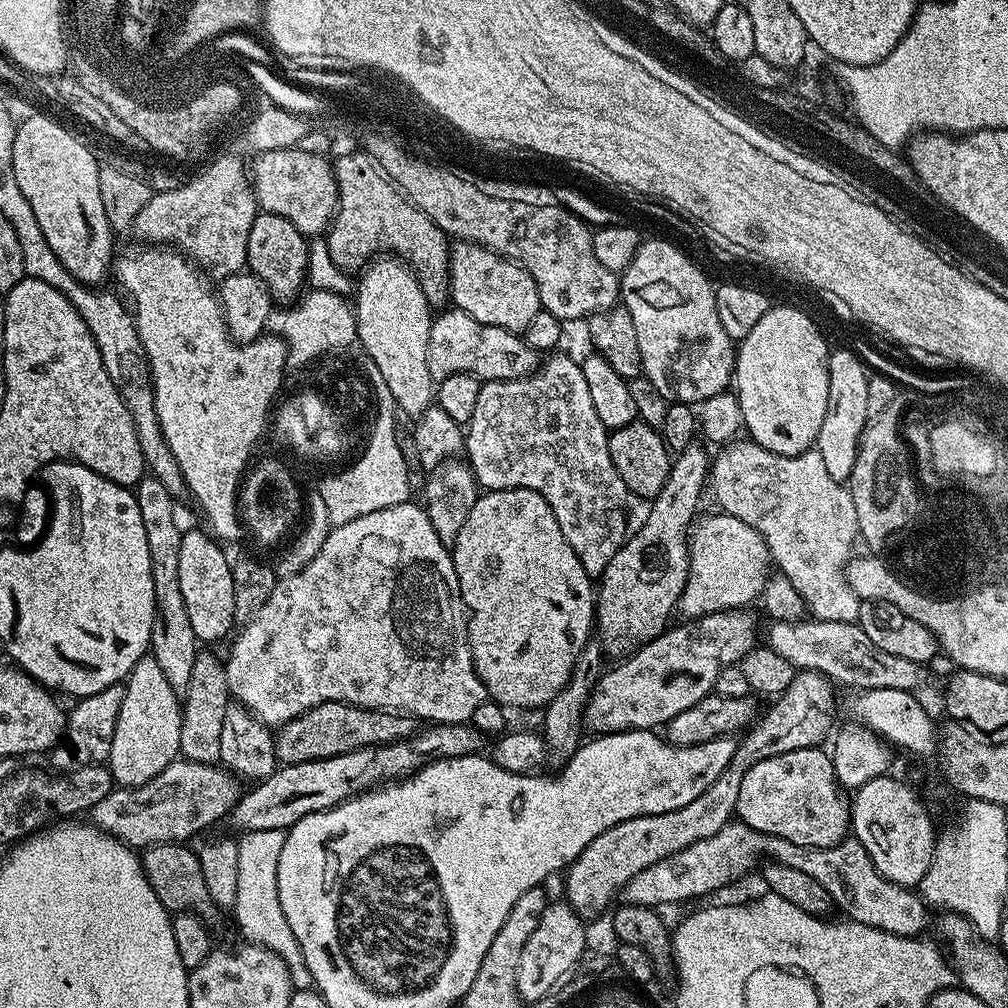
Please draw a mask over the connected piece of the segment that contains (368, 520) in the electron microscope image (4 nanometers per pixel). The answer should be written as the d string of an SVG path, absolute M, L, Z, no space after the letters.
M409 502L390 506L386 510L374 510L374 514L362 514L354 522L335 525L329 531L322 550L314 554L314 562L298 574L277 579L274 590L262 602L262 606L243 625L240 633L235 633L232 653L224 664L231 699L244 705L257 720L269 726L279 726L309 712L314 706L333 700L339 704L356 704L359 708L382 708L385 712L403 712L415 716L417 721L432 724L467 724L474 710L489 699L486 686L478 678L472 661L472 648L468 644L468 621L464 601L460 599L460 583L454 570L449 545L443 544L430 526L430 518L419 503Z

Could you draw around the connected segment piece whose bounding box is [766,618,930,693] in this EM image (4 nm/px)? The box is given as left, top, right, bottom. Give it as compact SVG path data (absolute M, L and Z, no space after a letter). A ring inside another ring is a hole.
M805 618L797 622L769 623L767 647L772 648L797 670L820 672L837 685L859 690L902 690L915 693L927 682L930 672L925 665L898 658L870 642L859 623L830 622Z

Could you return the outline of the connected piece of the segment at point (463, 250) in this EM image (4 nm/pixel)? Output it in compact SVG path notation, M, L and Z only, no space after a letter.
M468 240L451 245L448 254L448 294L451 303L470 314L470 318L478 318L478 322L486 322L486 326L502 326L517 334L523 333L524 328L530 326L530 318L542 311L538 286L523 266L507 256L499 256L497 252L492 252L480 244L471 244Z

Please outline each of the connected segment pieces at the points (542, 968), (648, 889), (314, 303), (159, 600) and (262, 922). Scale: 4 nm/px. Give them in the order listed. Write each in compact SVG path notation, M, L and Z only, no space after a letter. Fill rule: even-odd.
M549 903L538 922L538 930L534 930L526 946L522 946L522 958L518 958L518 970L516 971L516 985L521 1001L539 1001L543 996L552 992L565 974L576 967L580 956L586 951L585 921L577 916L576 911L569 908L567 903L559 903Z
M729 822L711 838L694 842L694 846L678 850L678 854L670 854L646 866L646 870L624 885L622 900L626 904L654 909L659 909L660 904L680 904L683 900L704 896L731 880L742 879L756 863L759 865L765 858L771 858L782 866L790 866L790 870L802 870L802 874L810 874L810 878L814 878L814 882L826 890L833 905L837 909L840 907L845 912L843 915L857 924L886 930L895 936L920 936L928 924L929 905L913 889L903 888L882 878L874 862L870 862L870 854L866 854L855 838L845 838L841 844L829 848L807 848L794 846L794 842L786 842L786 838L761 834L739 822Z
M316 288L309 296L301 295L291 306L273 307L266 328L271 335L284 341L289 365L294 369L311 360L319 361L325 354L347 349L347 344L356 340L356 313L353 305L349 301L347 304L338 293Z
M151 474L145 475L135 485L138 511L142 514L142 526L146 526L146 546L150 546L150 562L154 578L154 594L156 595L156 621L152 627L152 643L150 655L162 666L162 674L166 674L166 682L177 694L187 693L190 686L190 674L194 670L198 641L194 634L194 626L190 626L190 614L186 614L186 602L182 598L182 585L178 582L178 546L182 535L182 527L176 521L176 504L174 493L166 490L162 482Z
M285 829L254 830L245 832L238 840L238 902L234 909L236 924L247 943L257 944L260 948L270 950L286 962L290 972L293 989L313 987L312 975L302 958L298 938L282 914L282 902L278 902L278 858L282 858Z

